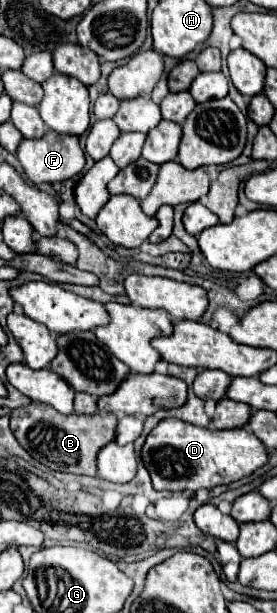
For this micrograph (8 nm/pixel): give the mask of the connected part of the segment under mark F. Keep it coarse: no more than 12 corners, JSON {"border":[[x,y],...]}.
{"border":[[48,132],[16,152],[32,184],[84,170],[76,136]]}

